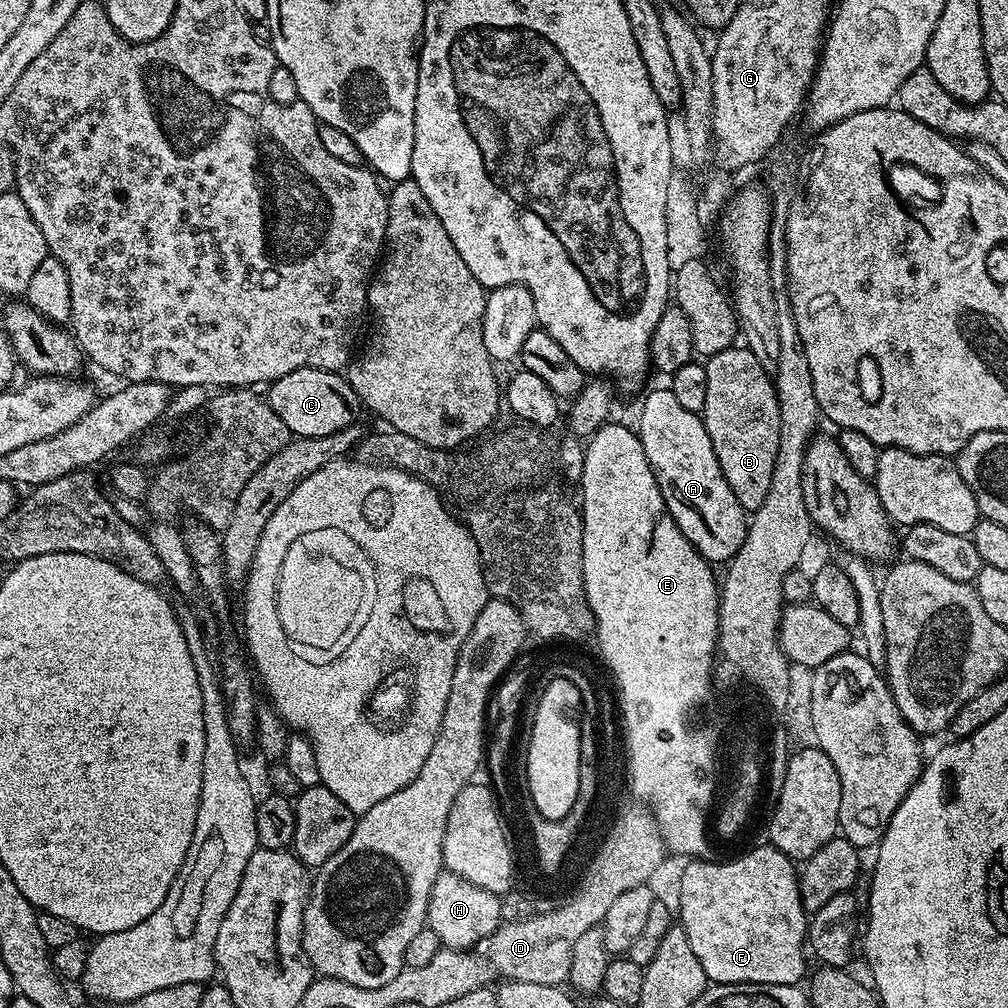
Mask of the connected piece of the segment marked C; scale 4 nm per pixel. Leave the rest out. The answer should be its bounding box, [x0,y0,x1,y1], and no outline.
[266,368,362,437]

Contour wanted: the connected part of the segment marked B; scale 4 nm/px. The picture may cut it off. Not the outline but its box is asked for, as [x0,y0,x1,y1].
[702,346,780,514]

